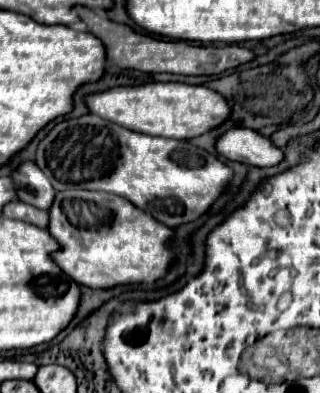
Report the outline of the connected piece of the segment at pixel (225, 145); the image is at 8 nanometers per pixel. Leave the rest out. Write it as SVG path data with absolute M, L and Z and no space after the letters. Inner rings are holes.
M232 128L228 130L216 144L216 150L234 162L270 168L278 166L284 158L284 152L272 144L270 138L248 130L248 128Z

